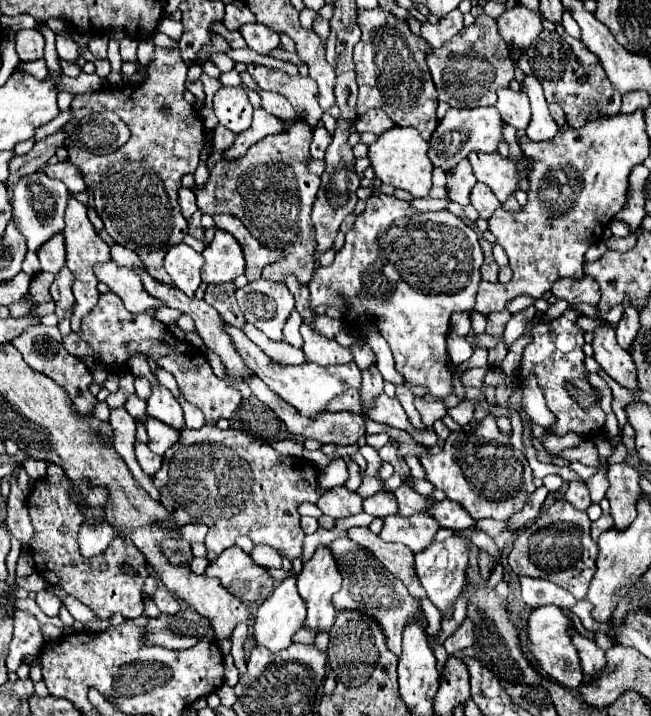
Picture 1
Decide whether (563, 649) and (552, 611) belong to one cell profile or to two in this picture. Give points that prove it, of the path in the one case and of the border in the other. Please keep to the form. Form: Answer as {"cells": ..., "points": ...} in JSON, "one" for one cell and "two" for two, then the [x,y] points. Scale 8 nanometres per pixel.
{"cells":"one","points":[[556,640]]}

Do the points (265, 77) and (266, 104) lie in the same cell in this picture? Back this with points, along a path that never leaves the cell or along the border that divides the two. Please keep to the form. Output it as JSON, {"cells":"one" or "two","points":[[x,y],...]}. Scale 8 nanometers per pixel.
{"cells":"two","points":[[258,89],[271,91],[280,94],[281,96],[284,96],[293,105],[293,108],[297,113],[298,119]]}

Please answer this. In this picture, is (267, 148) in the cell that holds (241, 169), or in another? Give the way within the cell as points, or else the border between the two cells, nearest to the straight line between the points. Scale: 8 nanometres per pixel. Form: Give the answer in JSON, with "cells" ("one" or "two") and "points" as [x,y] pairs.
{"cells":"one","points":[[255,159]]}

